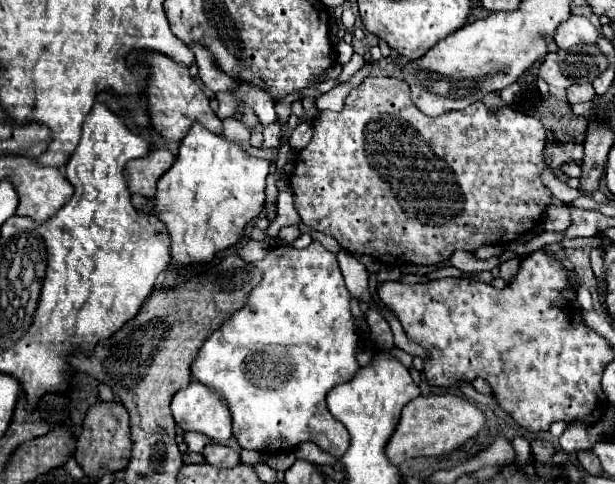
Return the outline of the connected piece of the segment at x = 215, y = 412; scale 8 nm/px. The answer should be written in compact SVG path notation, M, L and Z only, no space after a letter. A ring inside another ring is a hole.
M193 379L187 389L179 389L179 393L175 393L171 401L171 411L173 411L177 425L183 431L203 433L211 441L217 441L217 443L225 443L231 437L231 417L229 417L229 409L225 407L221 393L199 383L197 379Z

